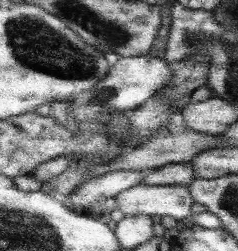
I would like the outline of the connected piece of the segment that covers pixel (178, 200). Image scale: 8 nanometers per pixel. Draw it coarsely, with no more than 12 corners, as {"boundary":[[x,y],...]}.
{"boundary":[[136,185],[116,197],[126,217],[192,217],[192,187]]}

